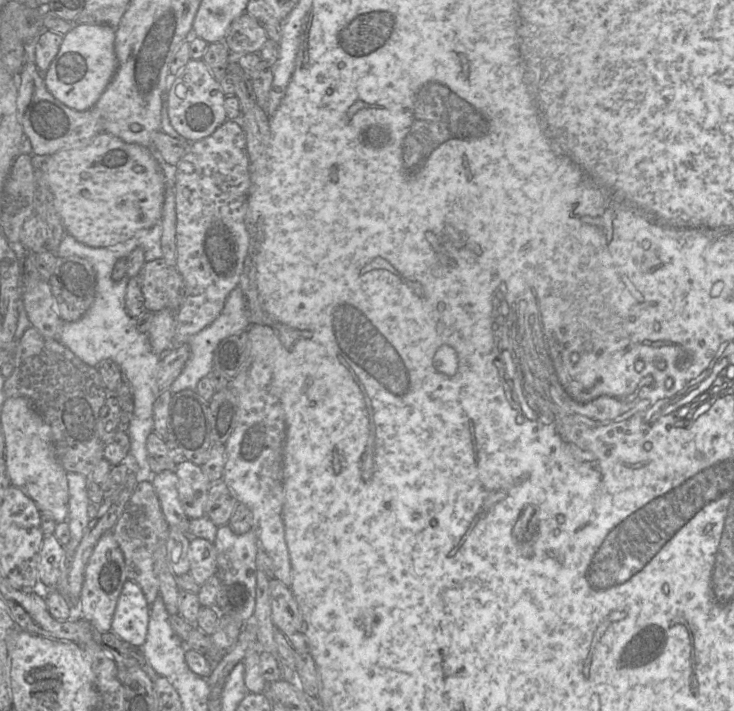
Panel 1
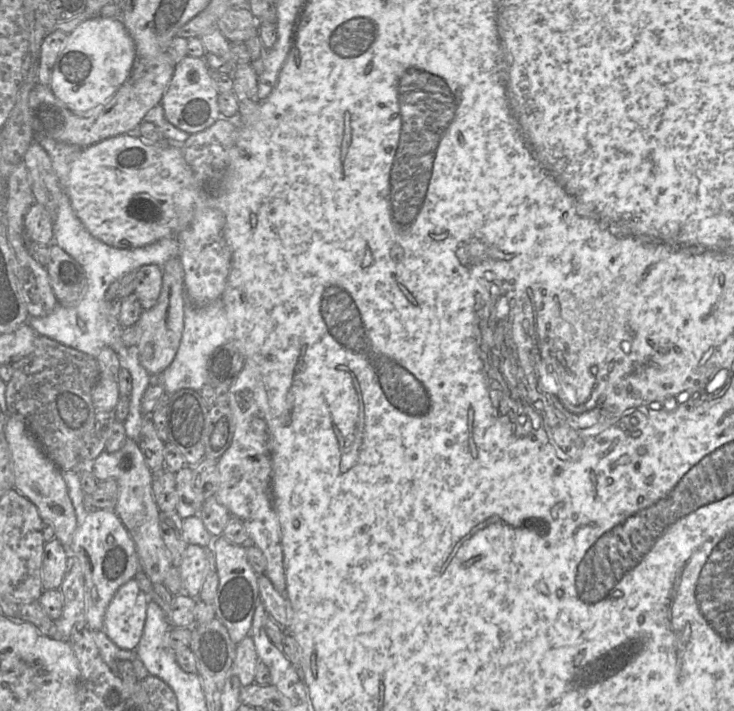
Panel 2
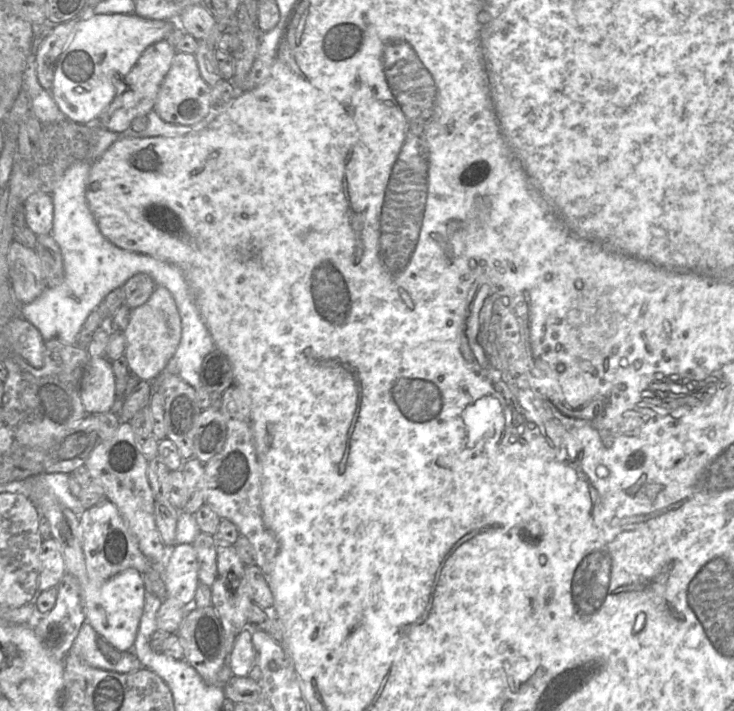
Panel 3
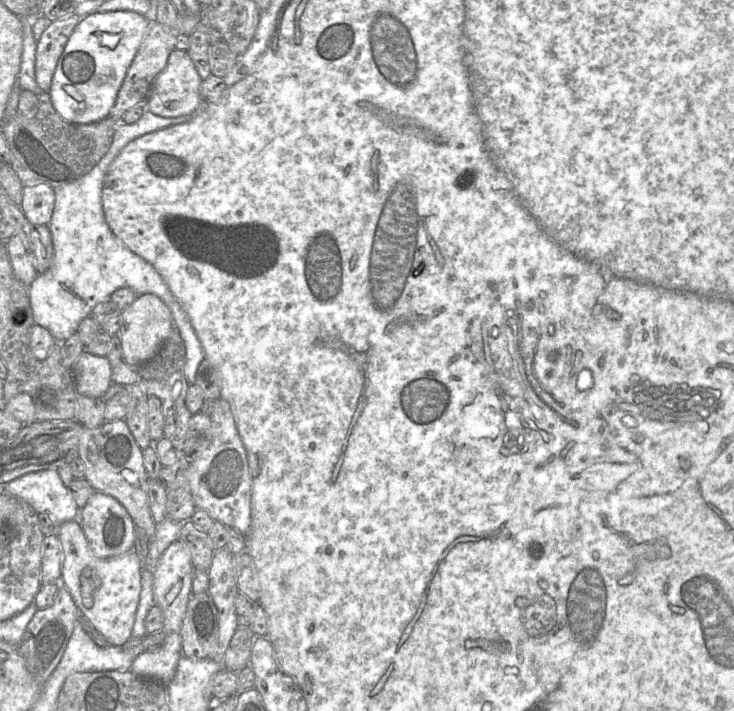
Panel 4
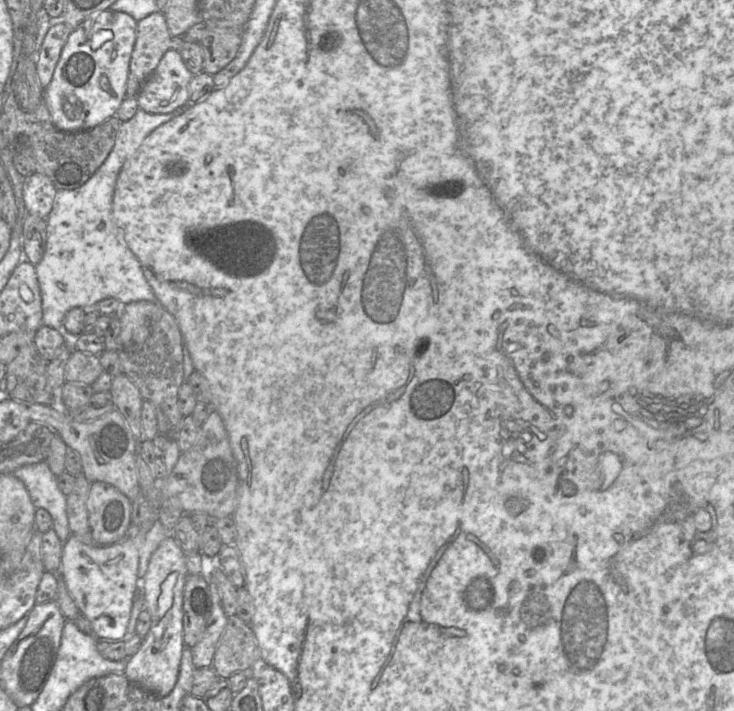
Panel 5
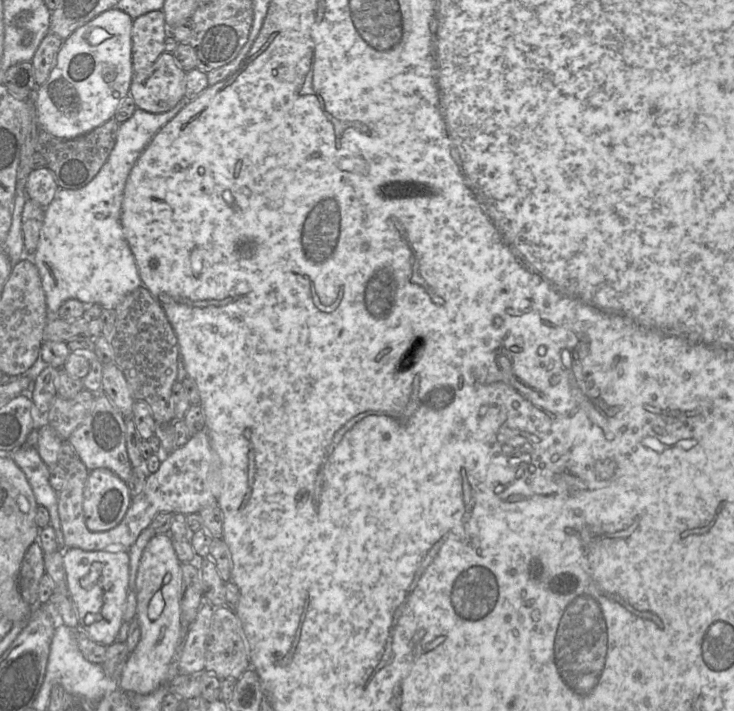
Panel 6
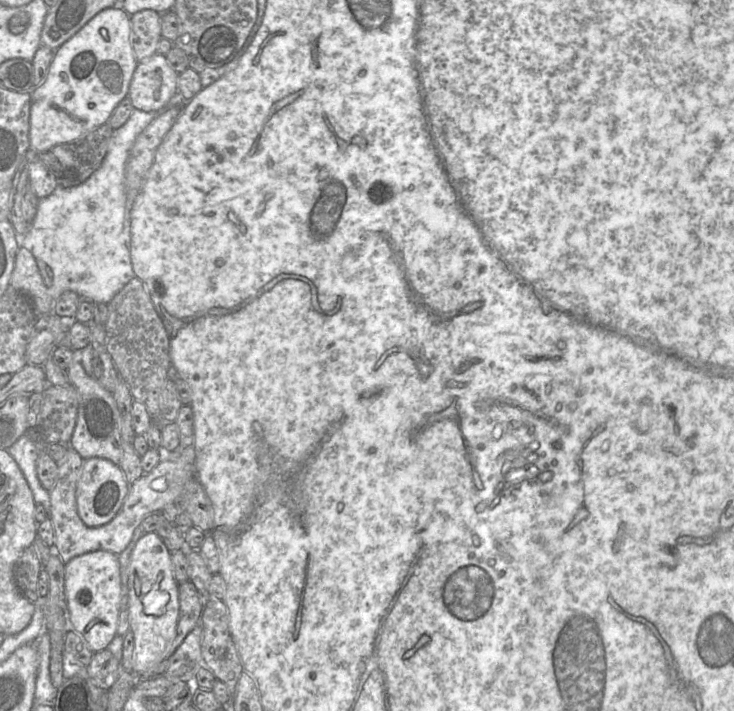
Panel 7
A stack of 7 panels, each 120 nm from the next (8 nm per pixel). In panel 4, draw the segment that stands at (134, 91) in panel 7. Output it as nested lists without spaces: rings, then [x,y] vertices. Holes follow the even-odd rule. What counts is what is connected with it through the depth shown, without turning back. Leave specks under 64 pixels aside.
[[[174,49],[164,70],[154,80],[146,101],[146,110],[155,115],[174,118],[193,113],[201,103],[202,78],[187,51]]]

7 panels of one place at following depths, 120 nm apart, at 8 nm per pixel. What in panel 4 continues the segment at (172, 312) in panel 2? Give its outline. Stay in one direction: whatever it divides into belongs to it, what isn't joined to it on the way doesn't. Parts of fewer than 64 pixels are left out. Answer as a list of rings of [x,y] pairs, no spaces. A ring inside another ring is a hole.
[[[138,295],[134,302],[122,311],[121,345],[124,361],[139,368],[151,360],[174,330],[174,321],[169,307],[156,295]]]

